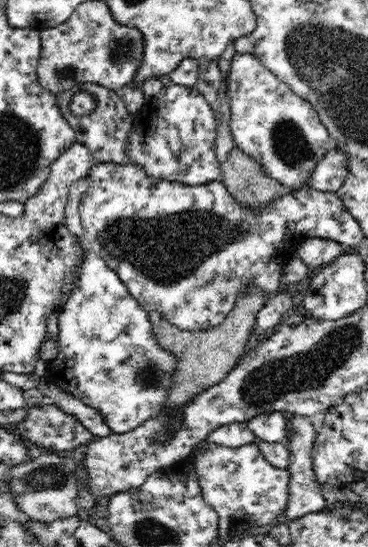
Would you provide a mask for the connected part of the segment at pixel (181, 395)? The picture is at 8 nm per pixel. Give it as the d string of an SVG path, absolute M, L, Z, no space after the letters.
M260 290L252 291L252 295L248 295L248 299L240 299L240 303L236 302L236 311L231 311L219 326L189 333L181 330L178 326L165 322L157 311L147 312L148 319L153 325L153 337L156 338L159 346L172 354L177 361L171 377L173 379L172 387L169 388L165 405L159 414L159 417L165 418L165 431L158 437L158 444L162 445L163 441L170 441L178 433L179 427L183 425L183 406L191 402L196 395L203 394L210 387L216 386L232 371L240 359L240 354L244 351L246 343L250 343L252 340L251 335L255 327L257 313L265 306L269 298L270 295L260 295Z

